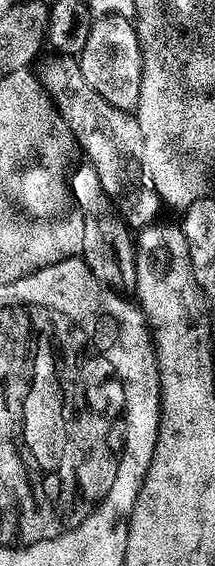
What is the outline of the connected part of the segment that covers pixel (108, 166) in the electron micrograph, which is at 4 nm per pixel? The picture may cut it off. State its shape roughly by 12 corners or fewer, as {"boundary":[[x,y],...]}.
{"boundary":[[76,56],[39,83],[126,226],[150,228],[157,192],[139,166],[141,125],[93,93]]}

